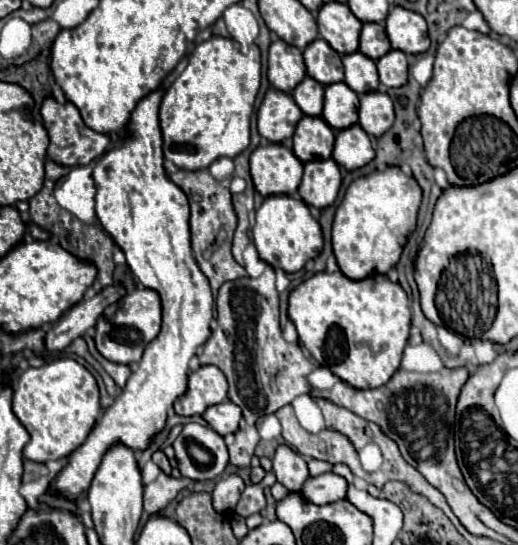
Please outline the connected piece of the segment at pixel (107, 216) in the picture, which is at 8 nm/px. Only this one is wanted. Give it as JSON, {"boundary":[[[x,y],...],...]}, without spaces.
{"boundary":[[[156,90],[138,102],[128,124],[130,136],[122,138],[122,144],[108,150],[92,172],[96,216],[102,228],[126,254],[128,266],[138,282],[160,294],[162,330],[146,346],[146,352],[128,378],[122,394],[98,418],[86,442],[70,454],[68,464],[54,478],[52,488],[76,502],[78,494],[90,486],[102,456],[114,442],[122,442],[132,450],[144,450],[152,436],[164,428],[168,408],[186,392],[190,358],[196,354],[198,346],[210,338],[214,298],[206,276],[192,256],[188,198],[166,176],[162,166],[162,132],[158,120],[160,100],[162,90]]]}

